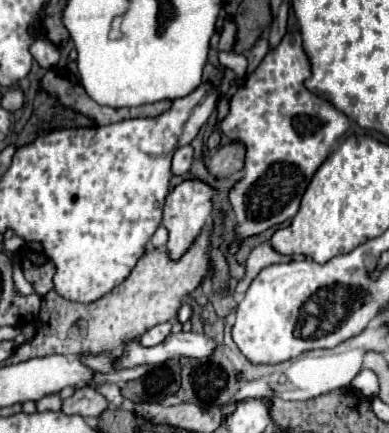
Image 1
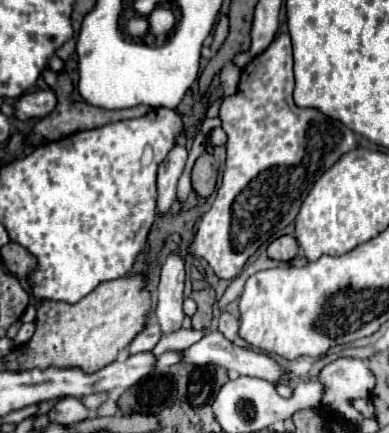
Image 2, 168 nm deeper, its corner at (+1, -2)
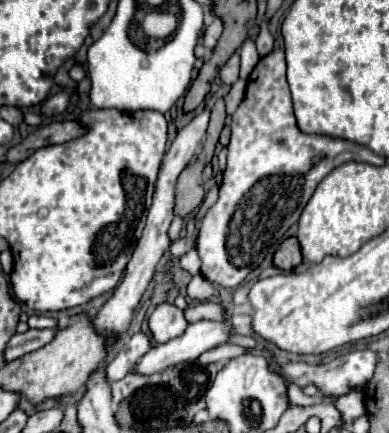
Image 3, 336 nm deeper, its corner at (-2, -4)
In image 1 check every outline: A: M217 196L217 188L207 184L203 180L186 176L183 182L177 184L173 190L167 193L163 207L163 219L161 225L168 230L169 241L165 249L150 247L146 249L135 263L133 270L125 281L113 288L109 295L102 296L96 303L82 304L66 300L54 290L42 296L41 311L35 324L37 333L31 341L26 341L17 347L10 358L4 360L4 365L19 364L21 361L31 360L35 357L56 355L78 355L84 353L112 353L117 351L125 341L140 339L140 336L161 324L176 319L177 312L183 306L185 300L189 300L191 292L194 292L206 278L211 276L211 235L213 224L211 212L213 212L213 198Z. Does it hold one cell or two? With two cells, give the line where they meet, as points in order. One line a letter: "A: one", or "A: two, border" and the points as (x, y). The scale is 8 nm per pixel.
A: two, border (209, 223), (176, 259), (168, 253), (166, 248)

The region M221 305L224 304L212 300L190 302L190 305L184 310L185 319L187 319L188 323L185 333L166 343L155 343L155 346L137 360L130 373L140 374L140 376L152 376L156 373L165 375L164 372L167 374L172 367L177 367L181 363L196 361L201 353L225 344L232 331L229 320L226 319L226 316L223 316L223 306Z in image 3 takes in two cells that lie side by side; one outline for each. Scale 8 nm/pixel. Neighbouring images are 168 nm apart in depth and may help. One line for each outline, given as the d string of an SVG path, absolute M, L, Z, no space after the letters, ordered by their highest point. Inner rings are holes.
M212 300L190 302L190 305L184 310L185 319L187 319L187 323L198 322L198 320L224 321L226 316L223 316L223 306L221 305L224 304Z
M228 319L224 321L198 320L198 322L188 323L182 336L163 344L155 343L155 346L137 360L130 373L140 374L140 376L152 376L156 373L165 375L164 372L167 374L172 367L177 367L181 363L196 361L201 353L222 346L231 334L232 331Z

